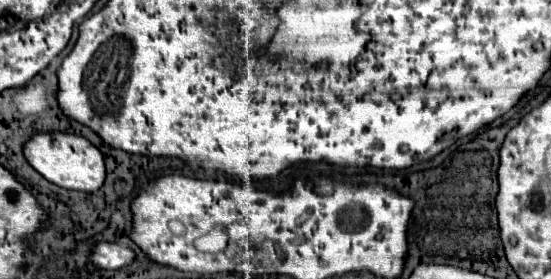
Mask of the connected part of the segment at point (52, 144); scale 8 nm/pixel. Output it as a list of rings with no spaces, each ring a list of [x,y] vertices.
[[[60,132],[38,134],[24,144],[24,156],[28,162],[32,162],[32,168],[36,168],[46,180],[68,190],[82,190],[92,194],[102,188],[106,178],[102,152],[82,136],[60,134]]]

